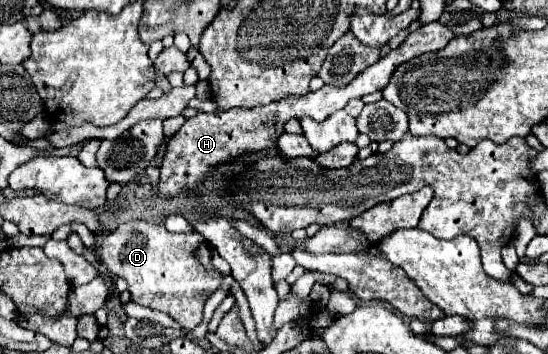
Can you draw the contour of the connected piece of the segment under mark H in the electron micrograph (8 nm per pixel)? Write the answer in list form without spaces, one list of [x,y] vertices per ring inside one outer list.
[[[438,21],[428,23],[428,25],[422,25],[420,29],[416,29],[414,33],[410,33],[408,39],[398,49],[380,57],[374,65],[364,69],[360,75],[356,75],[356,79],[352,79],[344,87],[324,85],[322,89],[312,91],[308,95],[288,97],[288,99],[282,99],[282,101],[276,101],[276,103],[270,103],[264,107],[254,107],[254,109],[230,109],[230,111],[214,111],[214,113],[200,111],[196,117],[188,119],[180,127],[180,131],[168,141],[166,157],[160,167],[160,191],[158,193],[162,197],[180,195],[188,189],[194,189],[204,179],[204,175],[210,171],[212,165],[218,165],[218,163],[228,161],[242,153],[276,147],[276,137],[282,133],[282,127],[288,119],[292,119],[292,117],[300,119],[300,117],[308,115],[316,121],[322,121],[328,115],[332,115],[334,111],[342,109],[350,99],[364,97],[368,93],[384,89],[384,85],[388,85],[388,81],[398,65],[402,65],[408,59],[418,57],[422,53],[442,49],[452,37],[454,37],[454,33],[450,33],[450,29],[444,29],[444,25],[440,25]]]

